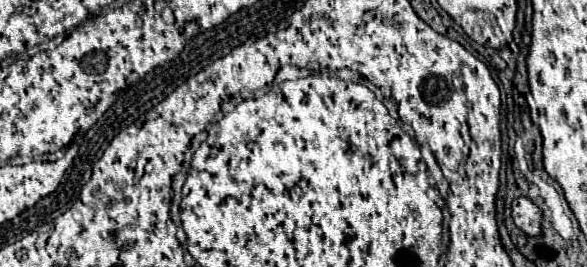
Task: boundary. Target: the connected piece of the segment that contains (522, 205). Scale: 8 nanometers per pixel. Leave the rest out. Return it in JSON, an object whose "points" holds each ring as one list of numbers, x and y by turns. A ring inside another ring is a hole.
{"points":[[524,196,522,198,516,198,512,202,512,220,514,220,514,224,522,232,526,232,530,236,540,236,542,214,540,214,538,206,532,200,528,200]]}

